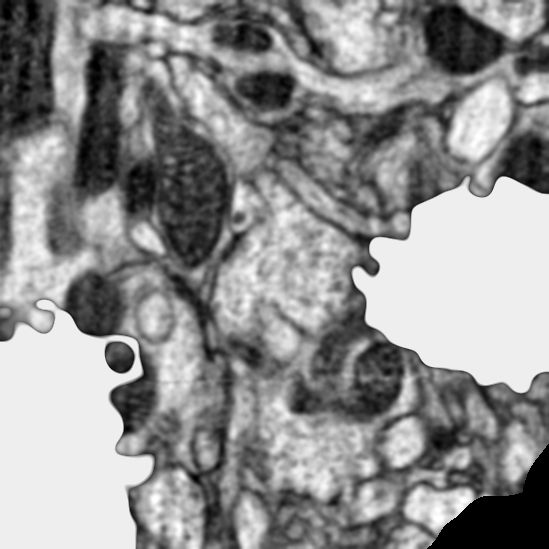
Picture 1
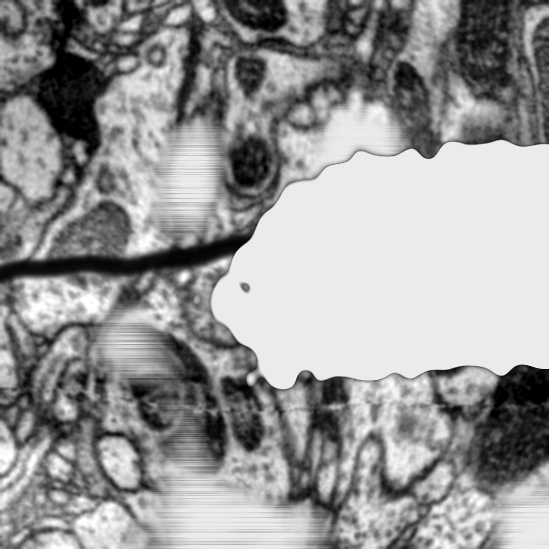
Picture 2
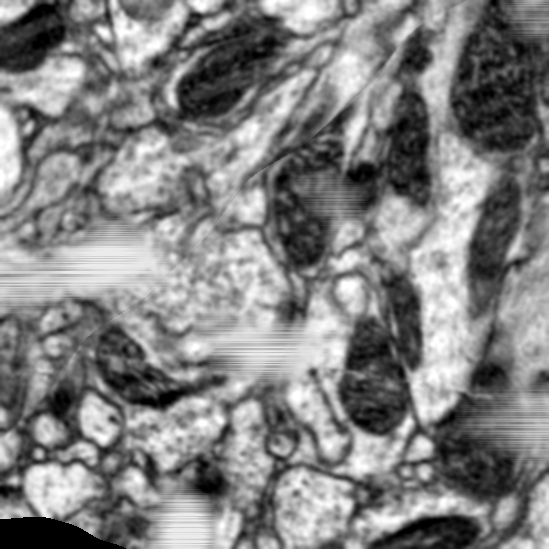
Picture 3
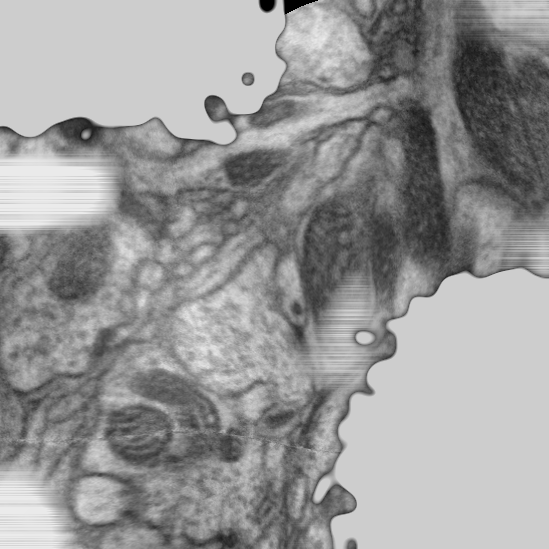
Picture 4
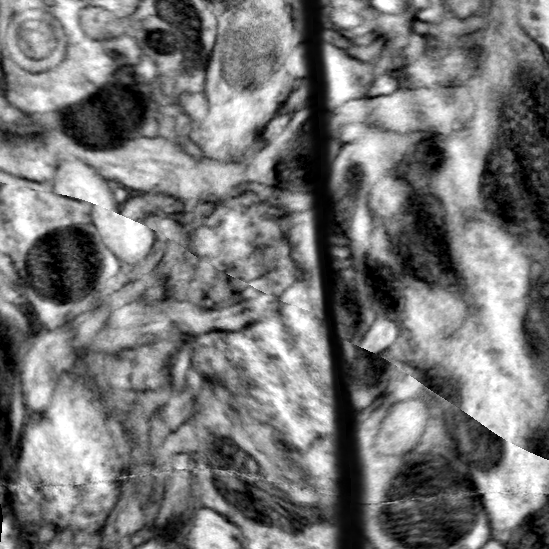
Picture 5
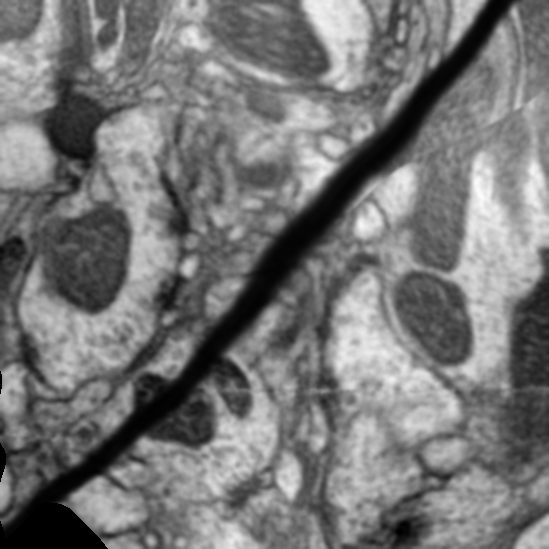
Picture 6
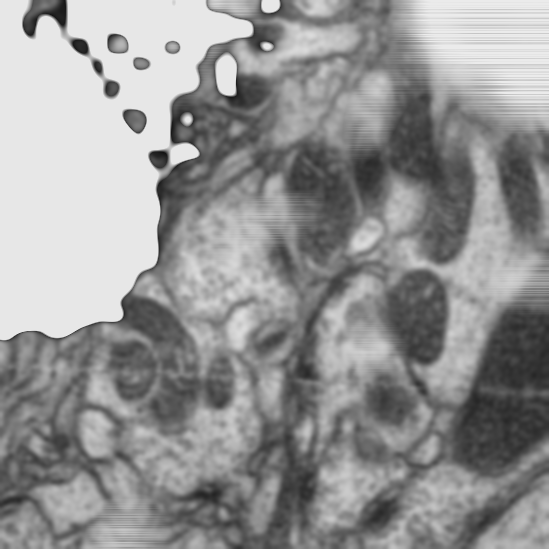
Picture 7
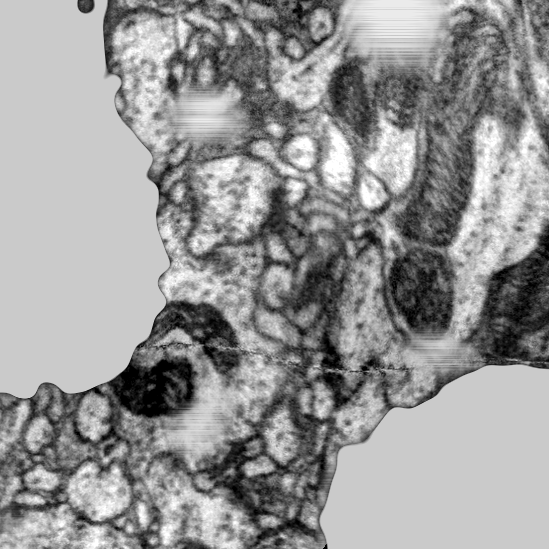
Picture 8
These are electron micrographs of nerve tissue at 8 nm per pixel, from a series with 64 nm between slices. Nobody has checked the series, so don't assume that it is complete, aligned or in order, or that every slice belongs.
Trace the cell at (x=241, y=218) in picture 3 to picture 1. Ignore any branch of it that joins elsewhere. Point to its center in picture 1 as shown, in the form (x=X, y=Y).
(x=246, y=207)

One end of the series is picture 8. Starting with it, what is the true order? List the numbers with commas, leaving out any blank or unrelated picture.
8, 6, 2, 7, 4, 1, 5, 3

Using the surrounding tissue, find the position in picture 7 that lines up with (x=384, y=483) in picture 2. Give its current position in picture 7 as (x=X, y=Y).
(x=367, y=438)

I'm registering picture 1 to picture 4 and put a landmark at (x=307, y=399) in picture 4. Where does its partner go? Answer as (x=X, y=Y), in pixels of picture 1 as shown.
(x=215, y=315)

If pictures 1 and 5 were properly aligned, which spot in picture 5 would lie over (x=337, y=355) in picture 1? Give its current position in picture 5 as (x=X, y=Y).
(x=275, y=459)

